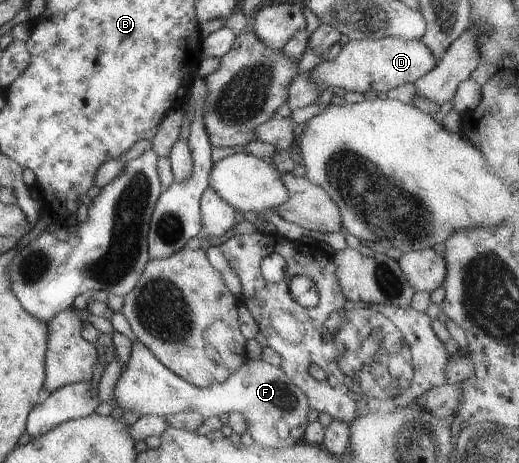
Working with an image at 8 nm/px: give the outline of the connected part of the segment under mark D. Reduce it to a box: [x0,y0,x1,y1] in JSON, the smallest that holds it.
[309,36,436,92]

